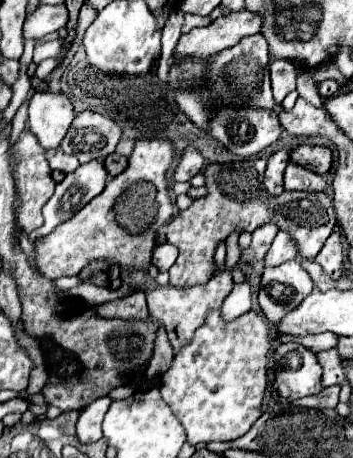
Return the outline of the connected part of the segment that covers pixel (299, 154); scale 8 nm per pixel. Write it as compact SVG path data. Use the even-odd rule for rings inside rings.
M300 145L290 151L290 161L300 167L306 167L314 173L326 173L332 165L332 153L328 147Z

